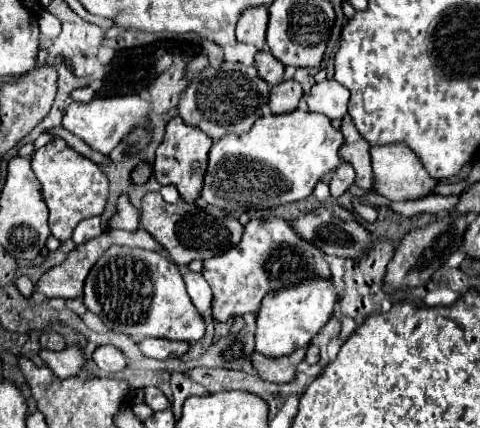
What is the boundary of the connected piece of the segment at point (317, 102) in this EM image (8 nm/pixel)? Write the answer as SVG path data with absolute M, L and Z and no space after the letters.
M324 80L312 86L306 104L308 104L308 110L312 112L324 114L330 120L334 118L342 120L346 116L348 100L350 100L350 92L342 84L338 84L336 80Z

